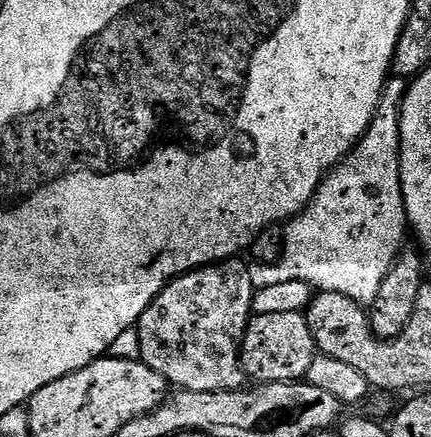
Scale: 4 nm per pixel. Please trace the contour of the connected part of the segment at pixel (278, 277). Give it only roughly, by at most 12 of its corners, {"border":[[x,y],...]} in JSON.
{"border":[[394,114],[284,226],[254,290],[376,299],[407,233]]}

